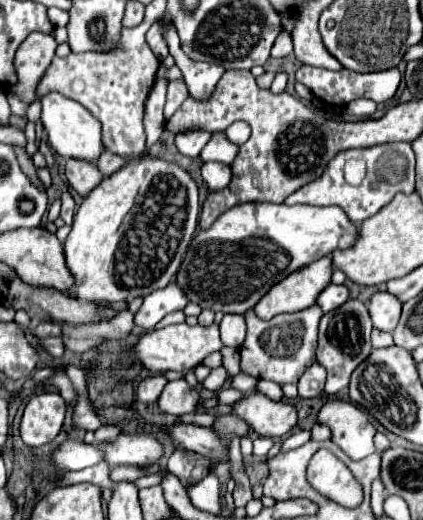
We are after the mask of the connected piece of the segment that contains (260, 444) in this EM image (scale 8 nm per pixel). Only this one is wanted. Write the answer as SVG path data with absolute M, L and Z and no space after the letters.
M256 437L254 439L254 455L264 457L272 445L274 445L274 441L268 439L268 437Z

